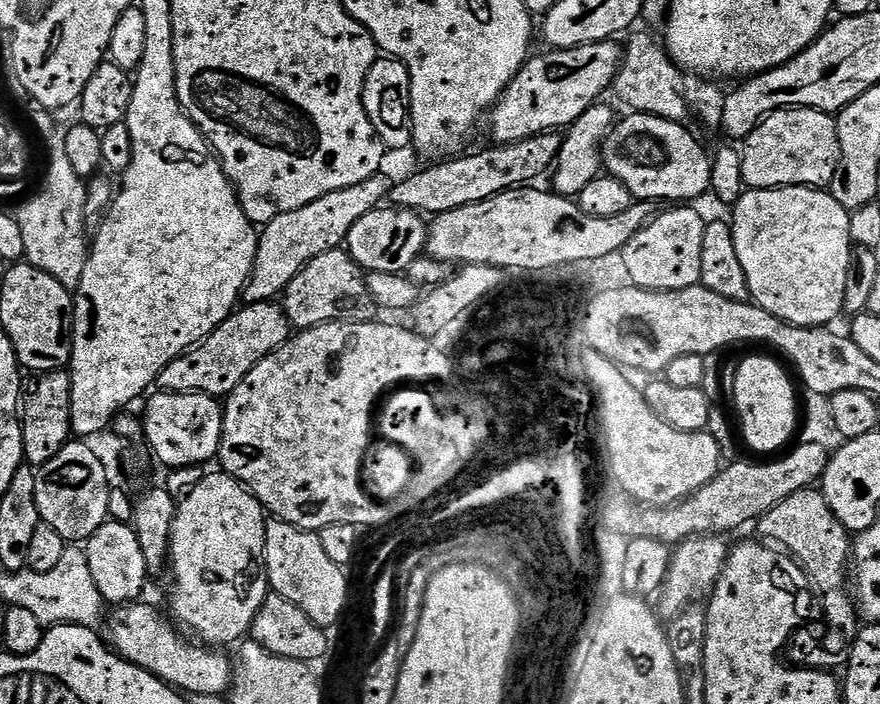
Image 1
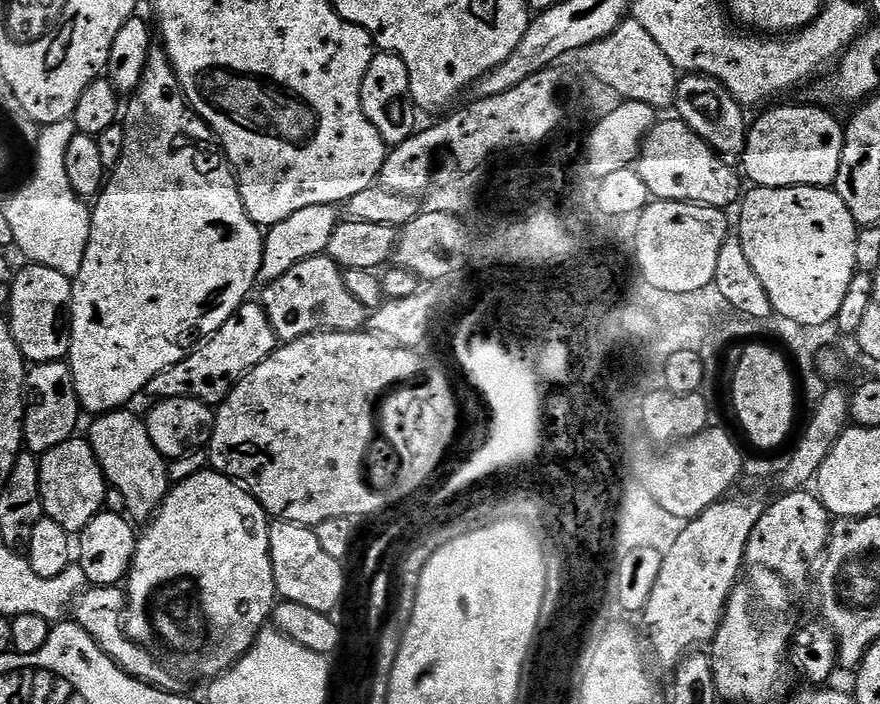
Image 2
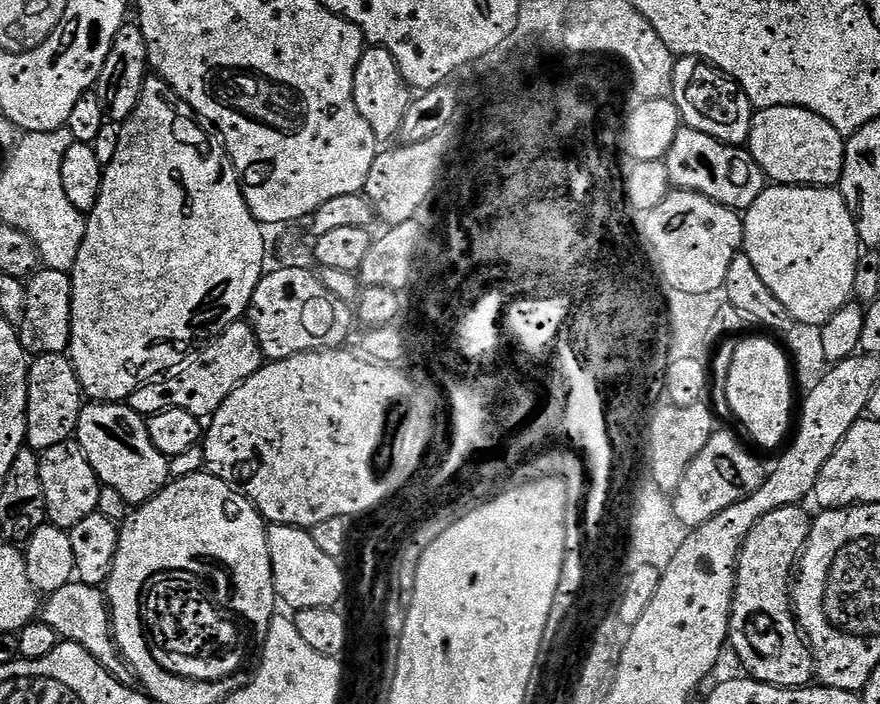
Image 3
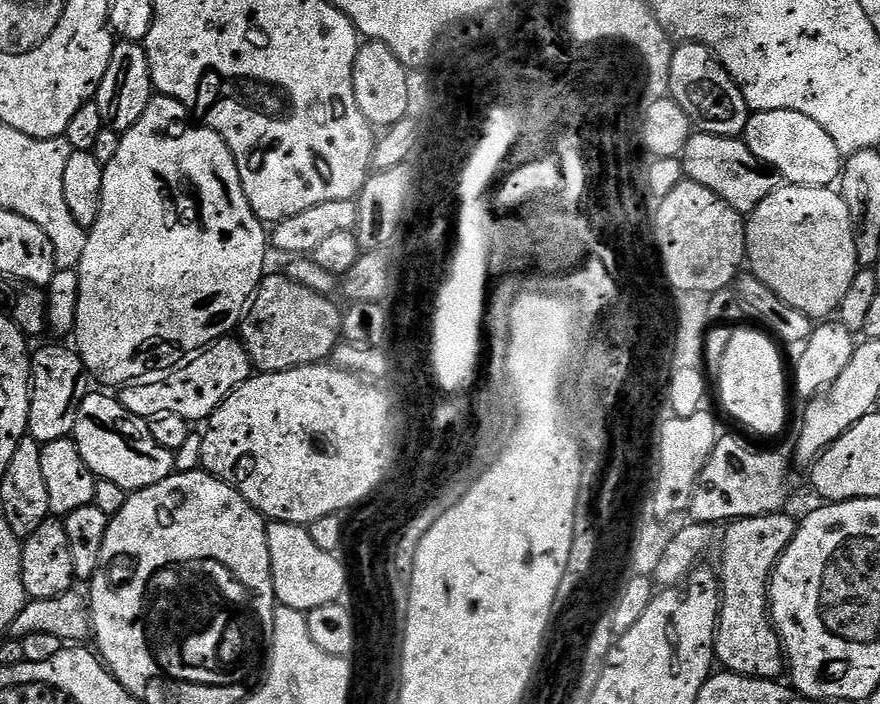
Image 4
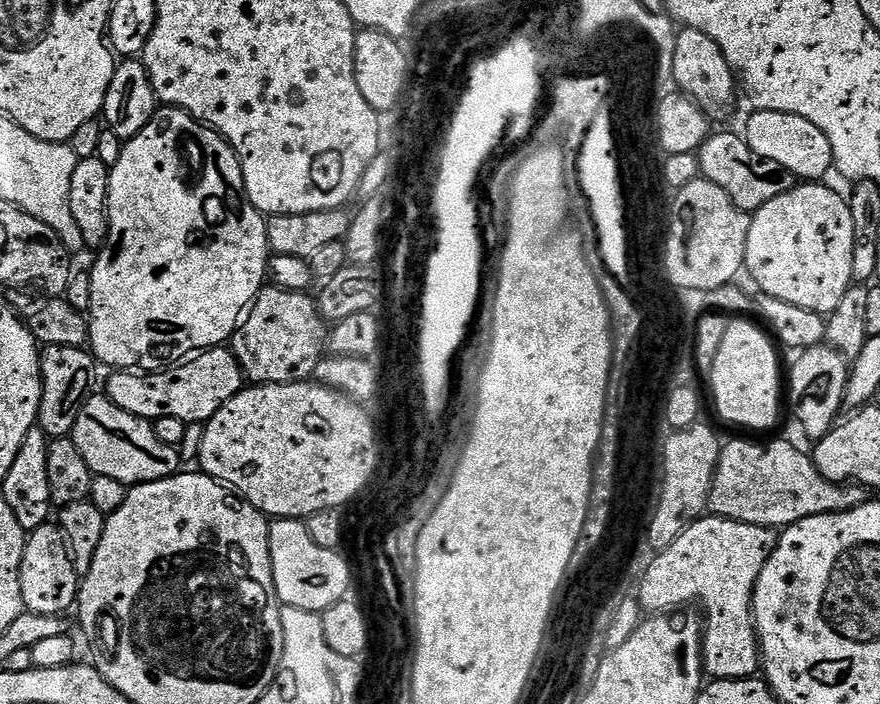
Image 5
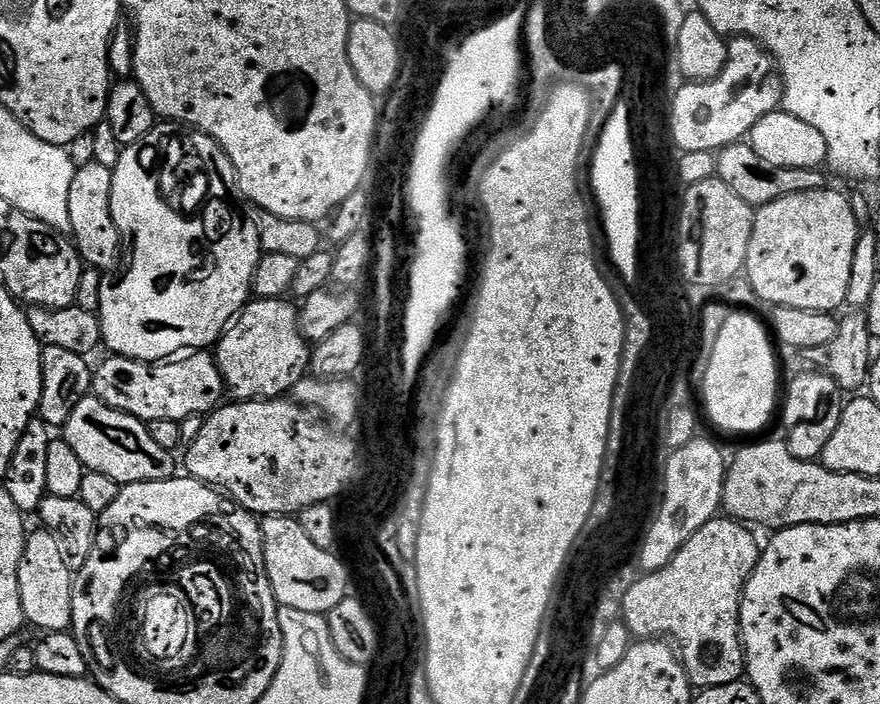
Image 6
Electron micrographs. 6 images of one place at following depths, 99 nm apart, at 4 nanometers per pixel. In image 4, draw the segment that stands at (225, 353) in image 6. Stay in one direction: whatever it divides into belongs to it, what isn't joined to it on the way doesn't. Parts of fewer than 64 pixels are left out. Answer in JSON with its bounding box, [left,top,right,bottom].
[238,274,342,373]

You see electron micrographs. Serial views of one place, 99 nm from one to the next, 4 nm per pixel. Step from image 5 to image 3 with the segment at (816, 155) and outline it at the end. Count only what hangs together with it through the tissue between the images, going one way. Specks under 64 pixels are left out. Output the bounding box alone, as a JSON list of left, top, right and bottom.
[746,104,845,188]

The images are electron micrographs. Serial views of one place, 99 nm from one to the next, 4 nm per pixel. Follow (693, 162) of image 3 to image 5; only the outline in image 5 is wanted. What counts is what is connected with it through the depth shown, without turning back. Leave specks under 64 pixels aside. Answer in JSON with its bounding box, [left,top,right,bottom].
[698,132,798,214]

